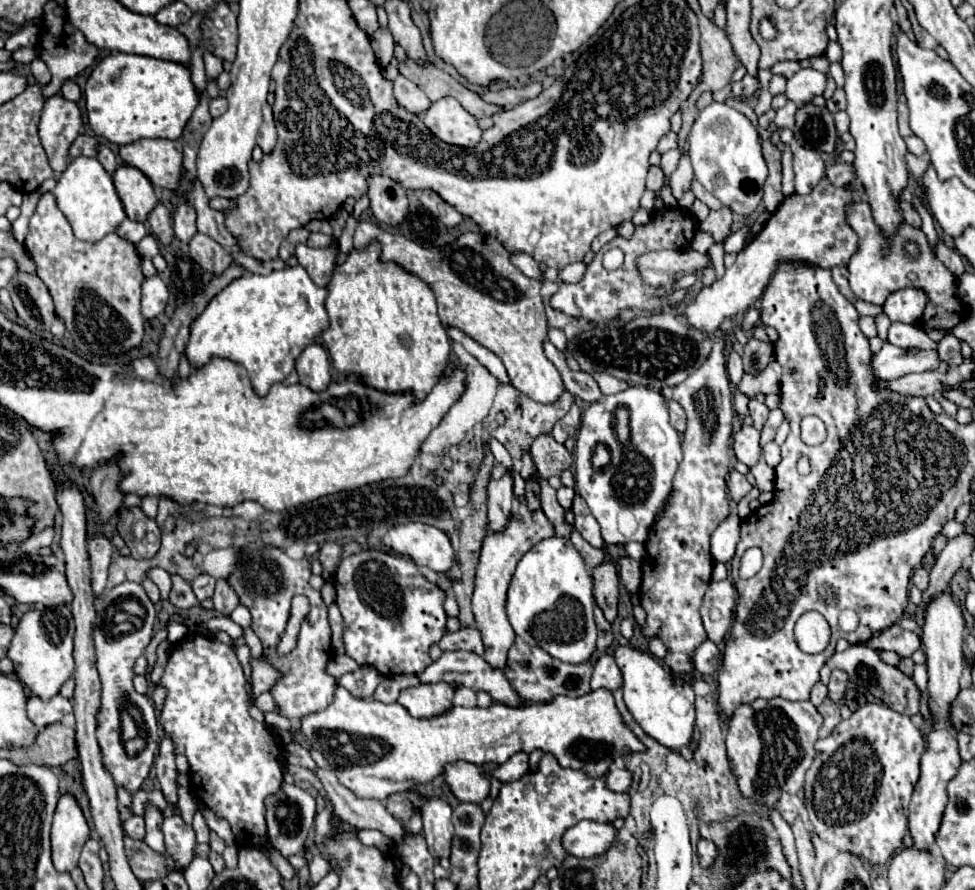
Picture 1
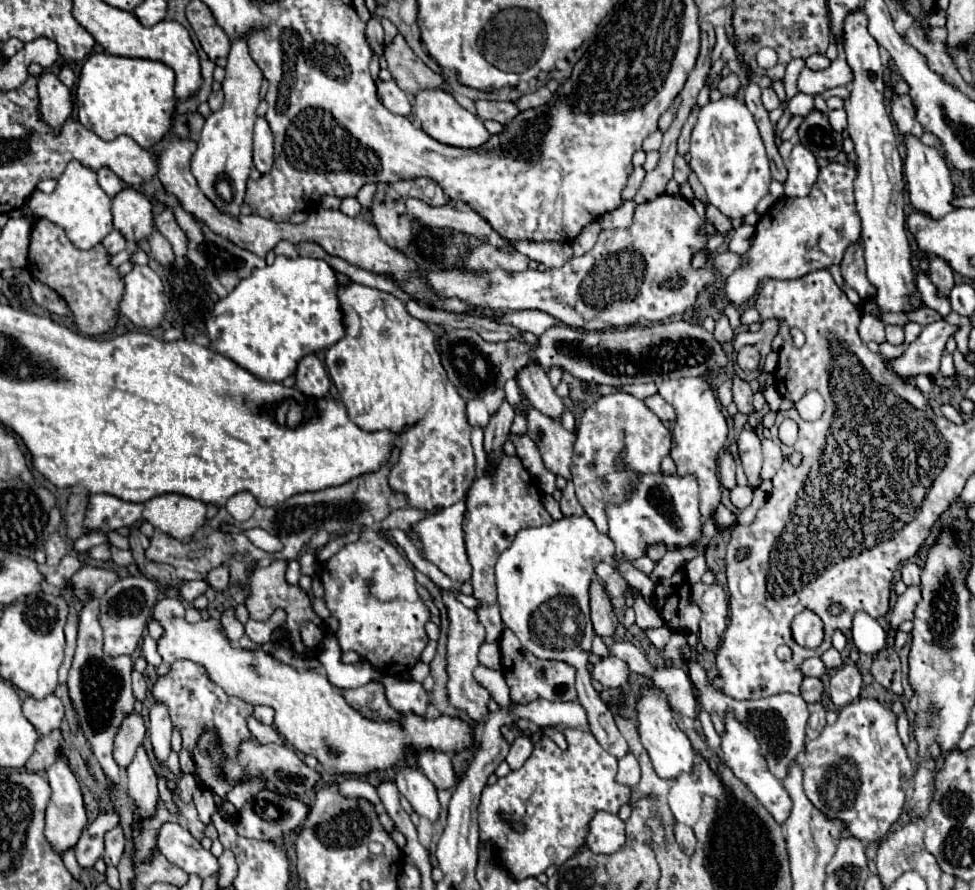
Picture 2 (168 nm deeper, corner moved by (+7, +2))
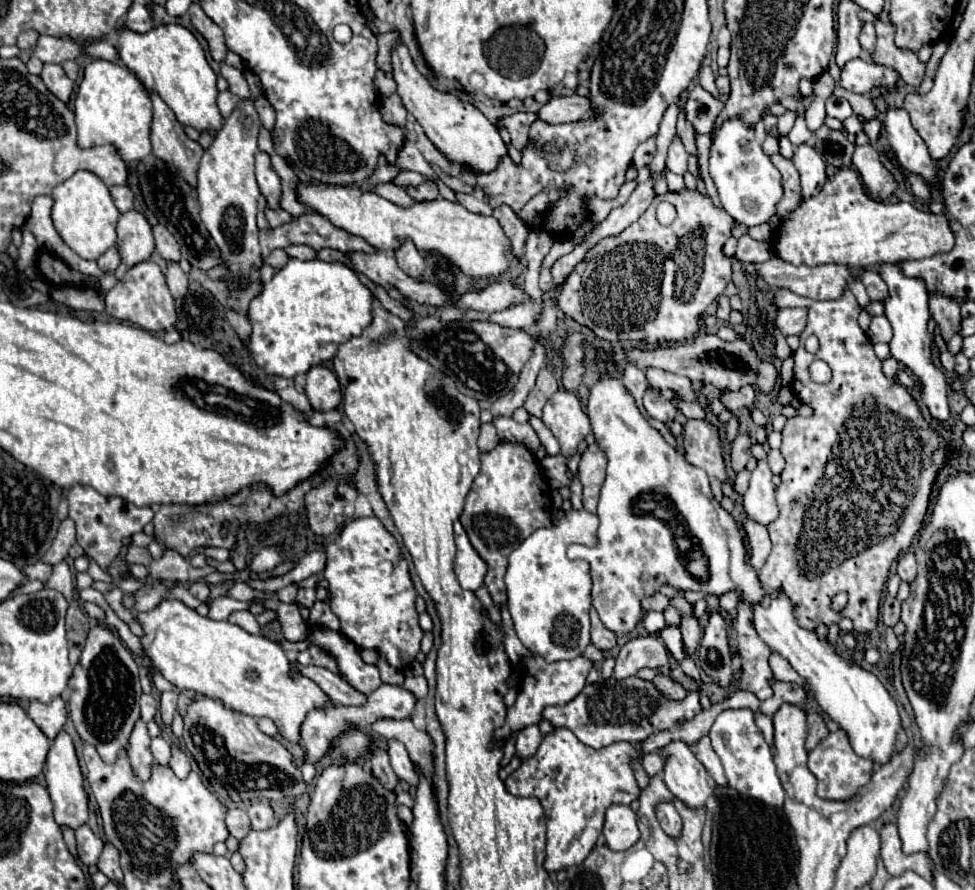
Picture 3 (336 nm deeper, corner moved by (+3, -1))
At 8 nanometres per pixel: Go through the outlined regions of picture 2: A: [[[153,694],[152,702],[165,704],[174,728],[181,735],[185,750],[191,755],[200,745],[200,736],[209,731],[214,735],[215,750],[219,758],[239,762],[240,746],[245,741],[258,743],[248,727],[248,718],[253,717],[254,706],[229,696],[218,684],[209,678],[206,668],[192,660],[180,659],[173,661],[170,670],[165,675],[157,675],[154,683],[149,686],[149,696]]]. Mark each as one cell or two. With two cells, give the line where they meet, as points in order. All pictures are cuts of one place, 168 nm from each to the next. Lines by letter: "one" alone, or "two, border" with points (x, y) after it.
A: one

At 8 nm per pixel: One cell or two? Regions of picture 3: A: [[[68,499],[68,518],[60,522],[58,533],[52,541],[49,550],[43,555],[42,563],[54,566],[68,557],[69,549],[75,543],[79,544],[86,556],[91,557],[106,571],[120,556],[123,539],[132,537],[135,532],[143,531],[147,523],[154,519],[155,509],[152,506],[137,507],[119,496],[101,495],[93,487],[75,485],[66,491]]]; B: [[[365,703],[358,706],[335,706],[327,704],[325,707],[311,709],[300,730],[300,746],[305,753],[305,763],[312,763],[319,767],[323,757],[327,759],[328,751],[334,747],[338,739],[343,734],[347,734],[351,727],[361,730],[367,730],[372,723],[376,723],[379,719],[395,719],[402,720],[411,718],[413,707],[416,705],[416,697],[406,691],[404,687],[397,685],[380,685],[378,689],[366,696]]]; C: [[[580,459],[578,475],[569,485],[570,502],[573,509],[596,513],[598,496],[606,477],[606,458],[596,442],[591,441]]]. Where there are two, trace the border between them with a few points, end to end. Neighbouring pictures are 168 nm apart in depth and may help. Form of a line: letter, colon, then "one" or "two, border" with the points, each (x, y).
A: two, border (68, 518), (73, 521), (76, 542)
B: one
C: two, border (577, 475), (581, 484), (581, 503), (583, 508)

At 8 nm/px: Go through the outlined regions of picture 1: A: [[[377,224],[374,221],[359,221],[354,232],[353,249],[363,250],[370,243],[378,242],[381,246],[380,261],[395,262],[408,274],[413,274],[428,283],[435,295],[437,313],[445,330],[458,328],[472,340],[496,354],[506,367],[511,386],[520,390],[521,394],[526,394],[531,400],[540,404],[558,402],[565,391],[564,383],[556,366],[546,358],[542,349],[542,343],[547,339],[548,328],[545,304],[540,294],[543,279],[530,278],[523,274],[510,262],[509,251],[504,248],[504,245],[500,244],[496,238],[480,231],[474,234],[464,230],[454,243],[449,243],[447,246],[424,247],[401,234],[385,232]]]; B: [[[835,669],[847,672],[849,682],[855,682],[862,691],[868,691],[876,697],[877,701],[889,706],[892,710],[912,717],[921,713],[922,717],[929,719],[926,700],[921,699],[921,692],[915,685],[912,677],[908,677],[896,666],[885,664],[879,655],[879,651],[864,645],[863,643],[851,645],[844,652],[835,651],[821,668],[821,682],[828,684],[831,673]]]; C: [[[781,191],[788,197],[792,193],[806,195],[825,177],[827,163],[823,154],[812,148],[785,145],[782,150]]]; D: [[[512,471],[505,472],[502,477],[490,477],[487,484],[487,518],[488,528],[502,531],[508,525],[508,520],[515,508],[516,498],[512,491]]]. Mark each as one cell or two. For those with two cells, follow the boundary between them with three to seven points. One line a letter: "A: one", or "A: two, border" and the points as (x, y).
A: one
B: one
C: two, border (792, 146), (792, 171), (795, 192)
D: one

